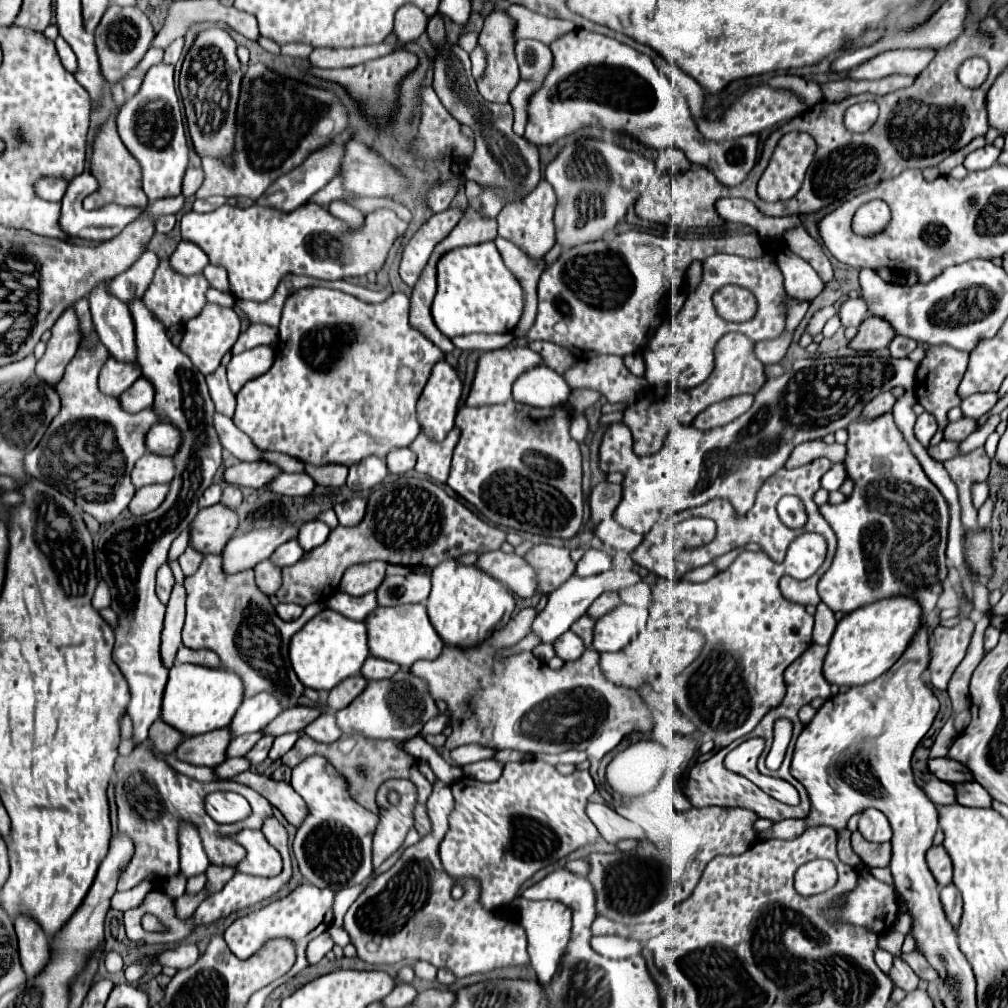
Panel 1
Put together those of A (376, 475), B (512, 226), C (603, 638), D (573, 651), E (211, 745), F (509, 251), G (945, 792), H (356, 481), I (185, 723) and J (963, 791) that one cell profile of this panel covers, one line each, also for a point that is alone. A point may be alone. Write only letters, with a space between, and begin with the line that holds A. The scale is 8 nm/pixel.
A H
B
C
D
E
F
G
I
J

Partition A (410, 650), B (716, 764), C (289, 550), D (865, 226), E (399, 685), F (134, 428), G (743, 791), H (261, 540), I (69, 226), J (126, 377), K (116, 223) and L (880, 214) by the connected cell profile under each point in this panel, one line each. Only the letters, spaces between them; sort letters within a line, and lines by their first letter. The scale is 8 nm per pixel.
A
B G
C
D L
E
F
H
I K
J

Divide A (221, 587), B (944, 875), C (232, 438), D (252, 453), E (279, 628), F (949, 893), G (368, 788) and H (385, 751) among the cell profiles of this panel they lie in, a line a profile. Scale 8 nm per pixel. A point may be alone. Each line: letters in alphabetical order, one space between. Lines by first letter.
A E
B
C D
F
G H

